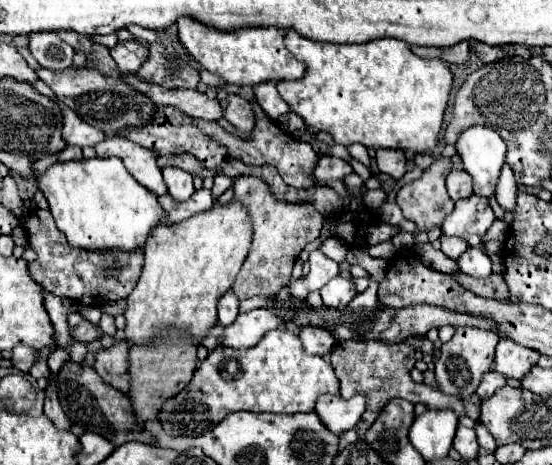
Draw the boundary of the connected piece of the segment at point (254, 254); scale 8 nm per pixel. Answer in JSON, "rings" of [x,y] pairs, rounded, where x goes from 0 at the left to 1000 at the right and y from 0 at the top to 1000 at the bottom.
{"rings":[[[458,378],[426,383],[422,413],[422,430],[437,434],[447,447],[458,486],[451,551],[422,606],[422,628],[433,645],[447,645],[455,637],[495,637],[495,628],[505,628],[505,619],[516,619],[524,611],[527,576],[542,555],[542,542],[560,520],[578,512],[585,465],[556,439],[516,439],[509,430],[498,430],[484,396]]]}

